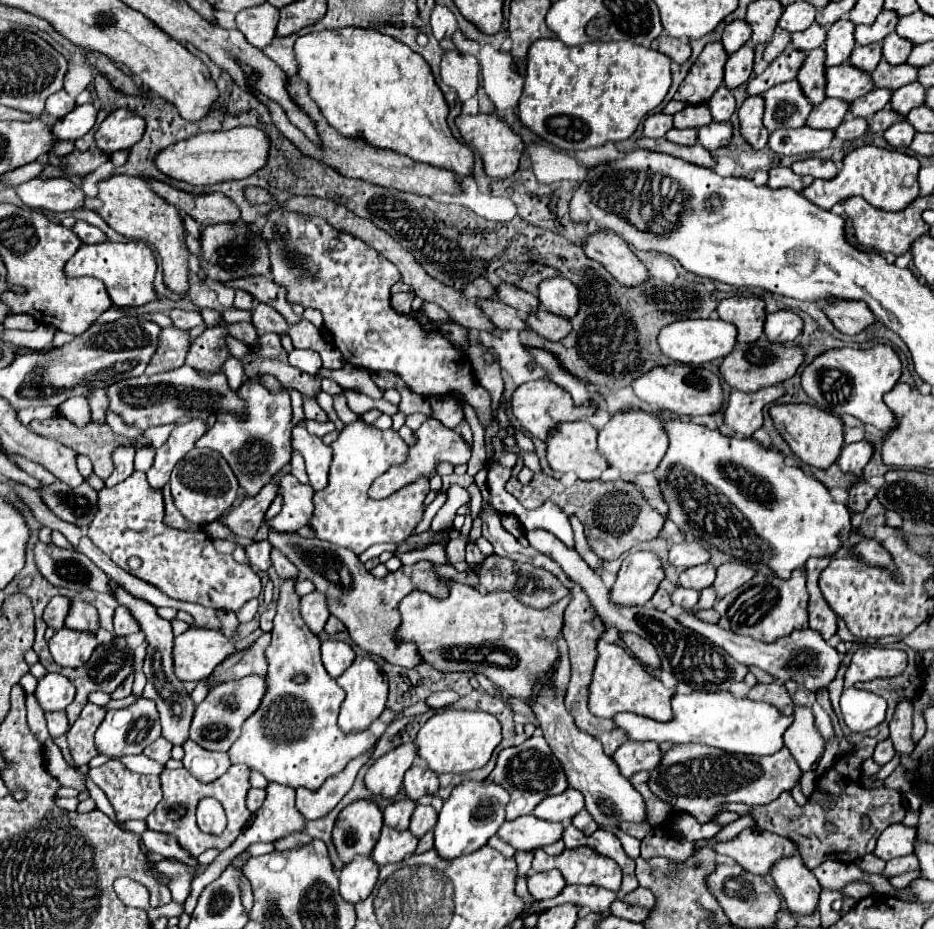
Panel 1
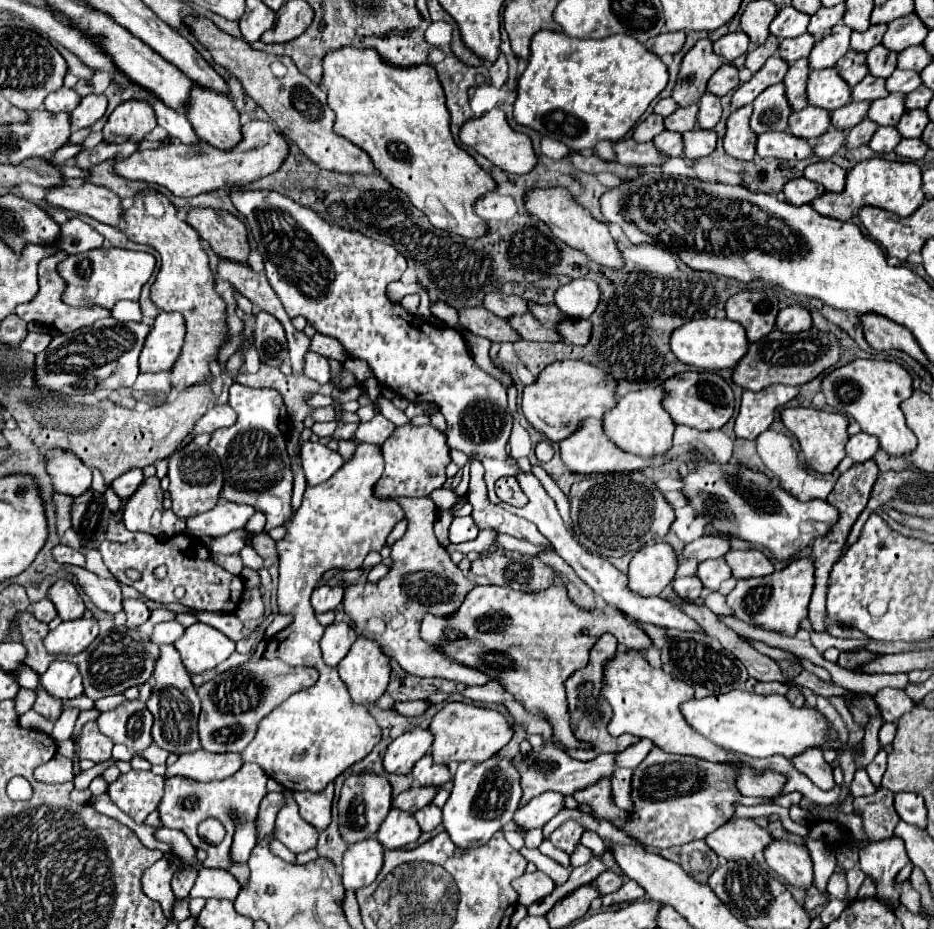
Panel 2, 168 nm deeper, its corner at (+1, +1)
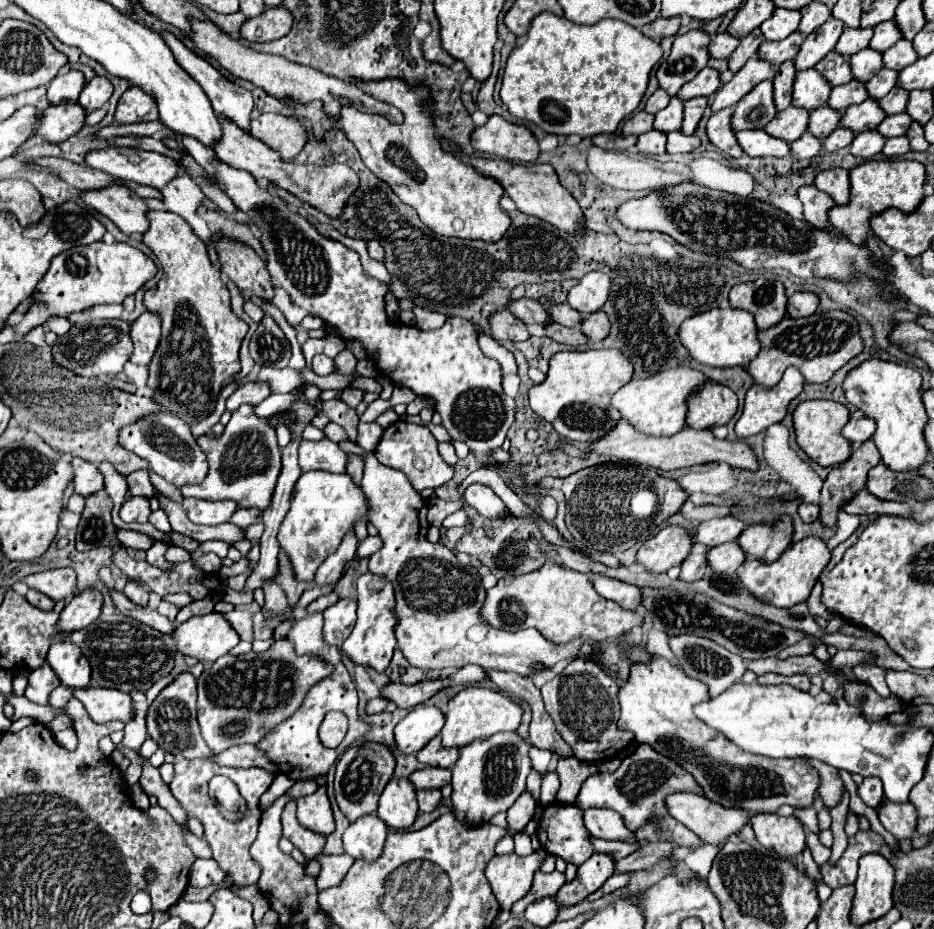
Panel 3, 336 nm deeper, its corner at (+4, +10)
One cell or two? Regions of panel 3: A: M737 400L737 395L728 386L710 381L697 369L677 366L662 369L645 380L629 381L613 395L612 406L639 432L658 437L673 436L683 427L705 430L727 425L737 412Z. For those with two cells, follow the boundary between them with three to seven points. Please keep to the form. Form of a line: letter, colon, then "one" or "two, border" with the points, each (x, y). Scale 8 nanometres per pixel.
A: two, border (709, 381), (687, 400), (686, 426)

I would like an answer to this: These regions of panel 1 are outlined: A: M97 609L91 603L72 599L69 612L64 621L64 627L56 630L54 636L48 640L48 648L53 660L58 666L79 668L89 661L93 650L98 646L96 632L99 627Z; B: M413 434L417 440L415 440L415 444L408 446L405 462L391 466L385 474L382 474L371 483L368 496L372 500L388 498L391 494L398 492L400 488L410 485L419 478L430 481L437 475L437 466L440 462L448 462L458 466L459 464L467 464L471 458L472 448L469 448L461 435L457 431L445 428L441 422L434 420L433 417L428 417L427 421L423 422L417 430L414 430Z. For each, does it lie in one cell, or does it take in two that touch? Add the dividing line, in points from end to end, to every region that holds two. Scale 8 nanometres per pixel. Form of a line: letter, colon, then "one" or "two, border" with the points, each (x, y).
A: two, border (64, 627), (79, 629), (94, 633)
B: one

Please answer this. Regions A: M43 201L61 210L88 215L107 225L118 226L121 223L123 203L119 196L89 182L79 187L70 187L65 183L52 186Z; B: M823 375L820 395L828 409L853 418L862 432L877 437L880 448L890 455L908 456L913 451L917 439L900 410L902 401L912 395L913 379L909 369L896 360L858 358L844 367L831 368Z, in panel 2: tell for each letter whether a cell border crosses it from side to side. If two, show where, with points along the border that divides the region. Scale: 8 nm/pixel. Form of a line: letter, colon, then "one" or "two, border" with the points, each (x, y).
A: one
B: one

